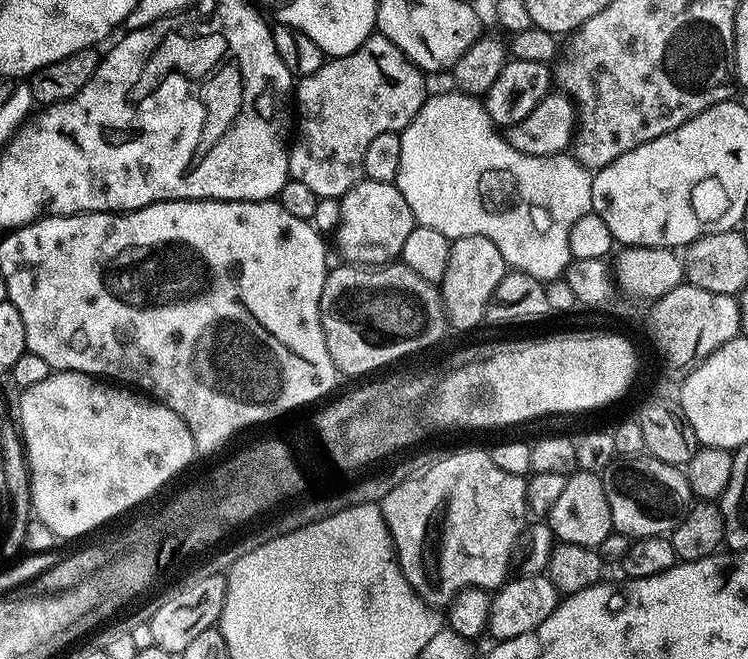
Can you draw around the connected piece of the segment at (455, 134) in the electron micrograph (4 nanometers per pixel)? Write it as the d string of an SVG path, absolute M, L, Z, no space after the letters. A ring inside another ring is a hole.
M458 90L451 91L444 92L441 96L429 95L415 118L400 133L402 162L398 162L398 174L394 183L402 194L402 198L406 198L406 206L410 206L417 224L430 226L430 230L438 230L438 234L446 234L446 238L450 242L467 236L490 238L490 242L494 242L494 246L498 246L498 251L502 253L504 263L509 269L530 274L541 282L559 281L568 268L568 263L573 260L570 254L570 226L574 226L574 222L578 222L578 218L582 218L582 214L592 211L593 173L582 167L571 154L527 156L522 154L522 150L514 150L514 146L510 146L503 135L496 134L496 132L498 133L497 125L493 124L492 119L486 114L483 103L477 97L465 96Z

